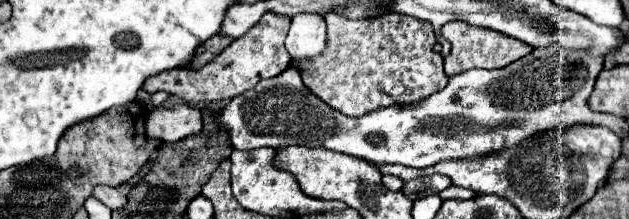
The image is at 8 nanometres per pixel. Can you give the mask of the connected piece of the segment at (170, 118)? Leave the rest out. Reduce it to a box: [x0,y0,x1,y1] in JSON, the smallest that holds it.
[146,104,202,142]

